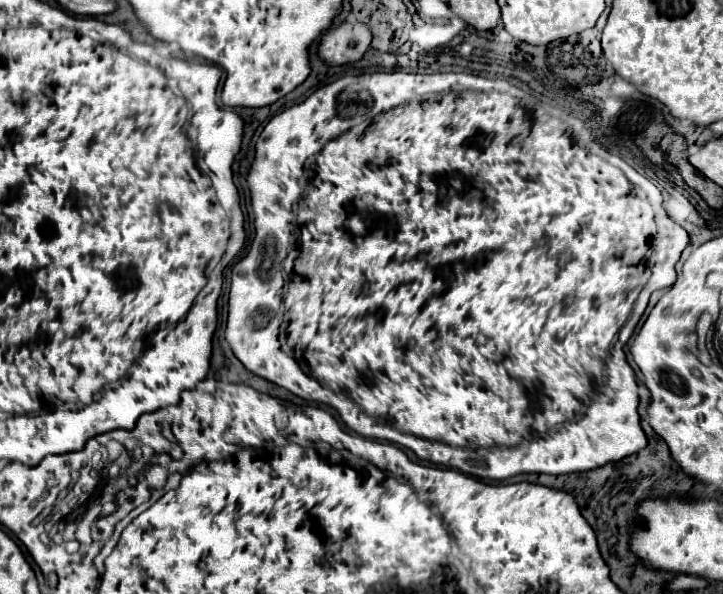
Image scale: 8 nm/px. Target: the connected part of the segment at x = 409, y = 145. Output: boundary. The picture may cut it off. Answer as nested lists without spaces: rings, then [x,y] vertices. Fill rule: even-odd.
[[[395,71],[395,73],[371,73],[371,75],[359,75],[359,77],[351,77],[351,75],[347,75],[347,77],[341,77],[341,79],[337,79],[337,81],[335,81],[335,83],[331,83],[331,85],[325,85],[325,87],[321,87],[321,89],[317,89],[317,91],[315,91],[315,93],[313,93],[313,95],[311,95],[311,97],[307,97],[307,99],[305,99],[305,101],[303,101],[303,103],[297,103],[297,105],[293,105],[293,107],[289,107],[289,109],[285,109],[285,111],[283,111],[283,113],[279,113],[279,115],[275,115],[275,117],[273,117],[273,119],[271,119],[271,121],[269,121],[269,123],[267,123],[267,127],[265,127],[265,129],[263,129],[263,133],[261,133],[261,137],[259,137],[259,141],[257,141],[257,147],[255,147],[255,161],[253,161],[253,165],[251,165],[251,169],[249,169],[249,175],[247,175],[247,183],[249,183],[249,189],[251,189],[251,203],[253,203],[253,213],[255,213],[255,231],[257,231],[257,233],[255,233],[255,239],[253,239],[253,245],[251,245],[251,249],[249,249],[249,253],[247,253],[247,255],[245,255],[245,259],[241,259],[241,261],[237,261],[237,263],[235,263],[235,265],[233,265],[233,271],[231,271],[231,291],[229,291],[229,315],[227,315],[227,327],[225,327],[225,339],[227,339],[227,343],[229,343],[229,345],[231,345],[231,349],[233,349],[233,353],[235,353],[235,357],[237,357],[237,359],[239,359],[239,361],[241,361],[241,363],[243,363],[243,365],[245,365],[245,367],[247,367],[247,369],[249,369],[249,371],[251,371],[251,373],[255,373],[255,375],[259,375],[259,377],[263,377],[263,379],[267,379],[267,381],[271,381],[271,383],[275,383],[275,385],[279,385],[279,387],[285,387],[285,389],[287,389],[287,391],[291,391],[291,393],[293,393],[293,395],[297,395],[297,397],[301,397],[301,399],[305,399],[305,401],[313,401],[313,403],[323,403],[323,405],[331,405],[331,407],[335,407],[335,409],[337,409],[337,411],[339,411],[339,413],[341,413],[341,419],[343,419],[343,421],[345,421],[345,423],[349,423],[349,427],[351,427],[351,429],[353,429],[353,431],[355,431],[355,433],[359,433],[359,435],[363,435],[363,437],[369,437],[369,439],[377,439],[377,433],[375,433],[375,431],[377,431],[377,419],[379,419],[379,421],[385,421],[385,423],[387,423],[387,427],[383,427],[383,433],[381,433],[381,441],[389,441],[389,443],[397,443],[397,445],[403,445],[403,447],[407,447],[407,449],[411,449],[411,451],[415,451],[415,453],[417,453],[417,457],[419,457],[419,459],[423,459],[423,461],[431,461],[431,463],[439,463],[439,465],[447,465],[447,467],[453,467],[453,469],[459,469],[459,471],[463,471],[463,473],[469,473],[469,475],[473,475],[473,477],[481,477],[481,479],[507,479],[507,477],[513,477],[513,475],[519,475],[519,474],[521,474],[521,473],[551,473],[551,475],[563,475],[563,473],[575,473],[575,471],[589,471],[589,469],[597,469],[597,467],[601,467],[601,465],[605,465],[605,463],[613,463],[613,461],[621,461],[621,459],[623,459],[623,457],[629,457],[629,455],[633,455],[633,453],[637,453],[637,451],[641,451],[641,449],[645,449],[645,447],[647,447],[647,437],[645,437],[645,433],[643,433],[643,429],[641,429],[641,419],[639,419],[639,413],[637,413],[637,407],[639,407],[639,393],[637,393],[637,377],[635,377],[635,371],[633,371],[633,369],[631,369],[631,365],[629,365],[629,363],[627,363],[627,357],[625,357],[625,355],[623,355],[623,347],[625,347],[625,343],[627,343],[627,341],[629,341],[629,337],[631,337],[631,335],[633,335],[633,331],[635,331],[635,325],[637,325],[637,323],[639,323],[639,319],[641,319],[641,315],[643,315],[643,311],[645,311],[645,307],[647,307],[647,301],[649,301],[649,295],[651,295],[651,293],[653,293],[653,291],[655,291],[655,289],[663,289],[663,287],[671,287],[671,285],[673,285],[673,283],[675,283],[675,263],[677,263],[677,261],[679,261],[679,255],[681,255],[681,251],[683,251],[683,249],[685,249],[685,247],[687,247],[687,243],[689,243],[689,235],[688,235],[688,233],[687,233],[687,232],[686,232],[686,230],[685,230],[685,229],[684,229],[684,228],[683,228],[683,227],[681,227],[681,225],[678,225],[678,224],[677,224],[677,223],[675,223],[675,221],[673,221],[673,219],[669,219],[669,215],[667,215],[667,213],[665,213],[665,211],[663,211],[663,205],[661,205],[661,207],[651,207],[651,205],[649,205],[649,201],[647,201],[647,195],[645,195],[645,193],[641,193],[641,189],[637,189],[637,185],[633,185],[633,183],[631,183],[631,181],[629,181],[629,179],[627,179],[627,177],[625,177],[625,173],[621,173],[621,169],[619,169],[619,167],[615,167],[615,165],[611,165],[611,155],[609,155],[609,153],[607,153],[607,151],[605,151],[605,149],[601,149],[601,147],[599,147],[599,145],[597,145],[597,143],[595,143],[595,141],[593,141],[593,139],[591,139],[591,131],[589,131],[589,129],[587,129],[587,127],[585,127],[585,123],[583,123],[583,121],[581,121],[581,119],[579,119],[579,117],[575,117],[575,115],[571,115],[571,113],[565,113],[565,111],[561,111],[561,109],[555,109],[555,107],[551,107],[551,105],[545,105],[545,103],[541,103],[541,101],[539,101],[539,99],[535,99],[535,97],[533,97],[533,95],[529,95],[529,93],[525,93],[525,91],[521,91],[521,89],[519,89],[519,87],[513,87],[513,85],[509,85],[509,83],[507,83],[507,81],[491,81],[491,87],[489,87],[489,81],[491,81],[491,79],[485,79],[485,77],[477,77],[477,75],[465,75],[465,73],[435,73],[435,75],[419,75],[419,73],[401,73],[401,71]],[[653,209],[659,209],[659,215],[655,215],[655,223],[657,223],[657,235],[655,235],[655,245],[653,245],[653,253],[651,253],[651,257],[649,257],[649,249],[651,249],[651,241],[653,241]],[[605,235],[611,235],[611,249],[615,249],[615,253],[611,253],[611,249],[605,249]],[[563,257],[567,257],[567,263],[569,263],[569,277],[557,277],[557,275],[559,275],[559,271],[561,271],[561,267],[565,267],[565,263],[563,263],[563,261],[561,261],[561,259],[563,259]],[[555,277],[557,277],[557,309],[545,309],[545,321],[543,321],[543,291],[541,291],[541,289],[543,289],[543,287],[547,287],[547,283],[549,283],[549,281],[553,281],[553,279],[555,279]],[[283,287],[285,287],[285,297],[284,297],[284,305],[283,305],[283,307],[285,307],[285,316],[286,316],[286,317],[285,317],[285,323],[281,323],[281,319],[279,319],[279,313],[281,313],[281,299],[283,299]],[[527,295],[531,295],[531,299],[525,299],[525,305],[521,305],[521,303],[519,303],[519,309],[521,309],[521,307],[525,307],[525,311],[523,311],[523,309],[521,309],[521,313],[525,313],[525,315],[527,315],[527,317],[521,317],[521,321],[519,321],[519,315],[517,315],[517,317],[515,317],[515,323],[541,323],[541,321],[543,321],[543,323],[541,323],[541,333],[537,333],[537,325],[533,325],[533,327],[531,327],[531,325],[527,325],[527,333],[521,333],[521,329],[507,329],[507,327],[509,327],[509,305],[507,305],[507,303],[509,303],[509,299],[511,299],[511,297],[527,297]],[[499,305],[507,305],[507,307],[505,307],[505,311],[503,311],[503,313],[499,313],[499,311],[497,311],[497,309],[499,309]],[[473,335],[489,335],[489,337],[477,337],[477,341],[473,341],[473,349],[471,349],[471,337],[473,337]],[[537,345],[543,345],[543,347],[545,347],[545,351],[543,351],[543,353],[549,353],[549,355],[547,355],[547,357],[545,357],[545,359],[547,359],[547,361],[549,361],[549,365],[539,365],[539,367],[537,367],[537,369],[539,369],[539,381],[541,381],[541,383],[543,383],[543,385],[547,385],[547,387],[549,387],[549,389],[547,389],[547,387],[545,387],[545,389],[543,389],[543,391],[545,391],[545,395],[547,395],[547,397],[551,397],[551,395],[557,395],[557,389],[567,389],[567,391],[569,391],[569,392],[566,392],[566,391],[564,391],[564,390],[563,390],[563,393],[566,393],[566,395],[567,395],[567,401],[573,401],[573,391],[581,391],[581,389],[589,389],[589,387],[591,387],[591,389],[593,389],[593,393],[587,393],[587,397],[574,397],[574,400],[576,400],[576,399],[577,399],[577,403],[573,403],[573,415],[570,415],[570,410],[569,410],[569,409],[568,409],[568,411],[567,411],[567,418],[569,418],[569,419],[567,419],[567,421],[563,421],[563,420],[562,420],[562,419],[563,419],[563,418],[562,418],[562,413],[561,413],[561,411],[560,411],[560,409],[559,409],[559,407],[557,407],[557,405],[556,405],[556,402],[554,402],[554,403],[552,403],[552,404],[551,404],[551,425],[549,425],[549,435],[547,435],[547,436],[546,436],[546,437],[545,437],[545,433],[541,433],[541,441],[540,441],[540,437],[538,437],[538,438],[535,438],[535,439],[532,439],[532,440],[527,440],[527,441],[524,441],[524,442],[523,442],[523,443],[521,443],[521,441],[523,441],[523,439],[527,439],[527,437],[531,437],[531,433],[533,433],[533,421],[535,421],[535,417],[533,417],[533,413],[535,413],[535,401],[533,401],[533,397],[529,397],[529,391],[527,391],[527,387],[525,387],[525,385],[523,385],[523,383],[521,383],[521,381],[519,381],[519,379],[513,379],[513,377],[511,377],[511,375],[509,375],[509,371],[507,371],[507,369],[505,369],[505,365],[503,365],[503,361],[506,361],[506,360],[507,360],[507,358],[508,358],[508,357],[507,357],[507,351],[511,351],[511,353],[523,353],[523,357],[525,357],[525,359],[527,359],[527,361],[531,361],[531,363],[533,363],[533,365],[535,365],[535,349],[537,349]],[[577,349],[581,349],[581,353],[588,353],[588,359],[590,359],[590,355],[592,355],[592,354],[593,354],[593,355],[595,355],[595,354],[596,354],[596,355],[595,355],[595,356],[596,356],[596,357],[597,357],[597,358],[600,358],[600,359],[601,359],[601,360],[604,360],[604,358],[605,358],[605,357],[606,357],[606,356],[607,356],[607,353],[608,353],[608,350],[609,350],[609,357],[607,357],[607,359],[605,359],[605,361],[603,361],[603,363],[575,363],[575,357],[577,357]],[[337,375],[349,375],[349,385],[359,385],[359,393],[357,393],[357,387],[355,387],[355,389],[353,389],[353,387],[347,387],[347,385],[345,385],[345,389],[341,389],[341,391],[339,391],[339,393],[347,393],[347,395],[349,395],[349,397],[351,397],[351,399],[353,399],[353,401],[351,401],[351,399],[349,399],[349,397],[347,397],[347,395],[337,395],[337,393],[333,393],[333,391],[337,391],[337,385],[329,385],[329,383],[325,383],[325,381],[323,381],[323,377],[337,377]],[[583,379],[585,379],[585,383],[589,383],[589,387],[581,387],[581,383],[583,383]],[[485,381],[493,381],[493,389],[485,389]],[[495,443],[505,443],[505,447],[502,447],[502,448],[499,448],[499,449],[493,449],[493,447],[499,447],[499,445],[495,445]]]

